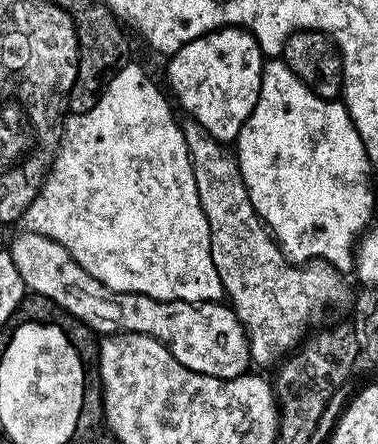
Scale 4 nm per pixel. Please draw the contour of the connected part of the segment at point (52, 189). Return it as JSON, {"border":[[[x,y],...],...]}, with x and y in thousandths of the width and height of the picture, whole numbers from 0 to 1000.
{"border":[[[341,142],[328,146],[315,155],[315,160],[302,167],[291,178],[291,187],[275,198],[275,207],[262,212],[251,221],[254,227],[243,239],[235,241],[225,255],[212,255],[204,264],[190,264],[167,275],[164,282],[164,306],[159,313],[159,331],[148,340],[148,356],[138,363],[138,378],[127,383],[127,394],[116,403],[116,419],[101,430],[101,439],[90,448],[90,457],[79,457],[79,466],[66,475],[58,491],[58,507],[66,518],[77,525],[98,525],[101,529],[122,529],[132,538],[143,538],[153,547],[164,547],[164,556],[175,556],[175,565],[185,565],[185,574],[196,586],[214,597],[230,615],[249,619],[249,628],[259,628],[259,637],[270,637],[280,646],[291,646],[307,660],[362,660],[365,664],[386,664],[389,669],[405,669],[421,678],[503,678],[511,682],[582,682],[595,676],[598,662],[593,655],[593,640],[587,628],[577,619],[577,610],[566,601],[566,583],[561,581],[561,568],[556,565],[556,502],[545,502],[545,484],[534,475],[534,457],[529,455],[529,441],[524,439],[524,421],[513,421],[513,385],[503,376],[503,349],[497,347],[497,324],[487,311],[487,293],[481,288],[479,275],[463,273],[455,266],[458,239],[450,234],[447,221],[431,218],[423,212],[423,200],[399,182],[397,176],[381,167],[381,155],[370,146],[357,146],[357,142]]]}

